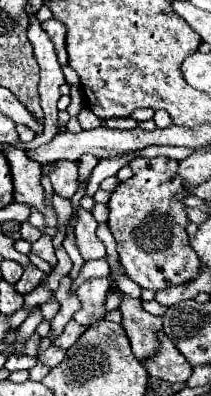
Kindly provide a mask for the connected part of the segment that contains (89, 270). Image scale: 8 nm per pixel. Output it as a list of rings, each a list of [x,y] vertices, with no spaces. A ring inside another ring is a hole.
[[[106,257],[98,259],[98,261],[86,261],[82,265],[82,271],[78,273],[78,277],[72,283],[72,291],[76,291],[76,287],[80,285],[80,281],[86,281],[90,277],[108,277],[108,273],[110,273],[110,267],[106,263]]]

